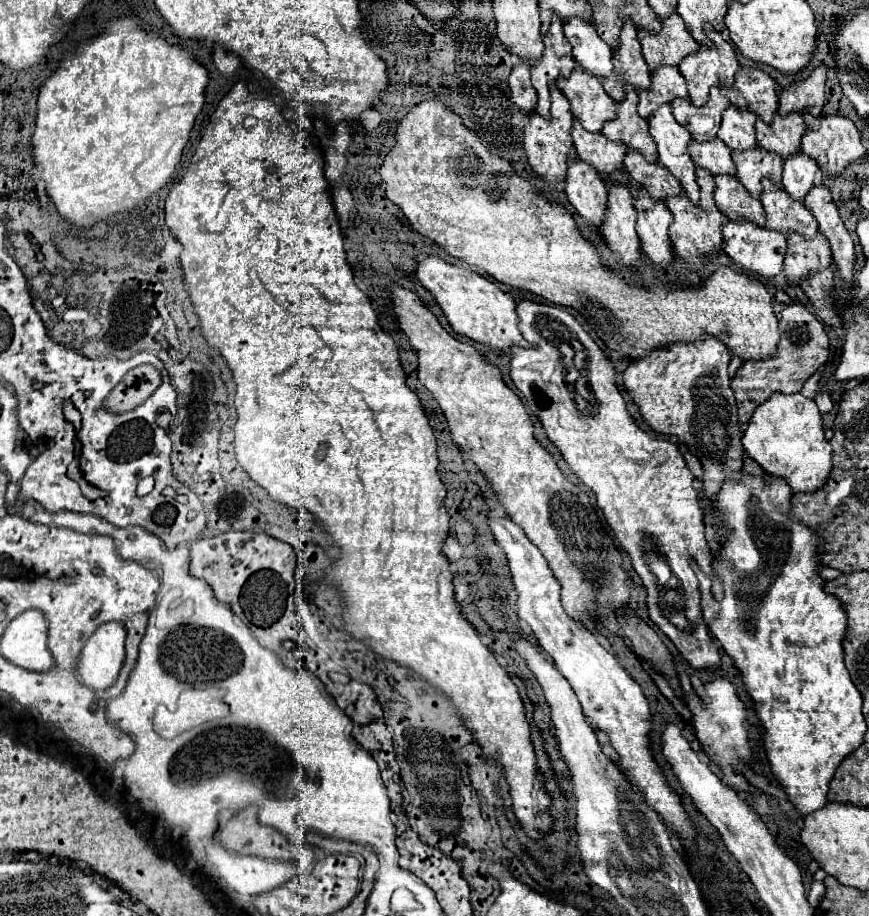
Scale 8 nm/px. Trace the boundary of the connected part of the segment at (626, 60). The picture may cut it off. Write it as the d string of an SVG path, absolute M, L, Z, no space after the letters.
M623 20L619 48L613 52L613 78L603 80L605 92L613 100L623 100L623 86L633 84L635 88L649 88L649 66L641 56L641 44L637 42L637 28L631 20Z

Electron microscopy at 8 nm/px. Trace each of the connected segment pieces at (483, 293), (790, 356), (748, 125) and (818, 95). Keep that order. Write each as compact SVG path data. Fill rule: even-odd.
M427 256L417 264L417 280L435 296L451 328L457 334L489 344L497 350L509 352L511 344L525 346L525 340L517 328L513 296L499 290L489 278L473 270L463 270L455 264L445 262L441 256Z
M793 304L793 318L787 318L787 312L781 312L779 320L781 340L777 344L777 352L767 360L745 360L735 376L731 378L731 390L735 394L739 406L739 422L747 424L753 408L767 400L773 392L799 392L803 382L827 362L829 356L829 338L825 334L823 324L817 320L815 314L809 312L805 304Z
M729 106L723 112L723 120L717 138L723 140L731 150L749 150L757 146L755 140L755 114L745 108Z
M819 64L817 68L813 68L811 76L807 80L799 80L793 82L787 88L781 88L779 92L779 112L793 112L793 110L805 110L809 108L809 112L813 116L819 116L823 110L823 90L825 90L825 74L827 74L827 66Z

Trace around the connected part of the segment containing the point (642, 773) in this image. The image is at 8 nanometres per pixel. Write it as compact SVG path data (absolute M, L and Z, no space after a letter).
M485 478L485 486L487 488L483 492L483 498L485 498L487 510L489 510L487 512L489 526L507 556L507 564L511 570L511 582L517 590L517 616L531 628L539 646L555 660L557 670L569 680L571 688L575 690L575 694L583 706L585 716L597 728L605 730L609 734L609 742L615 748L615 752L619 754L621 770L629 776L629 782L633 784L633 788L637 788L649 800L649 806L663 816L663 820L671 826L673 832L677 832L677 836L681 838L681 844L685 848L691 848L693 846L691 840L695 836L693 824L689 822L679 796L675 792L671 792L671 788L667 786L667 782L649 750L651 710L643 696L641 686L637 684L637 680L633 680L627 674L627 670L619 664L619 660L599 642L599 638L591 630L587 630L583 624L579 624L565 612L565 608L559 600L561 588L559 588L551 568L547 566L545 556L525 536L521 526L509 518L493 484L489 484L487 478Z

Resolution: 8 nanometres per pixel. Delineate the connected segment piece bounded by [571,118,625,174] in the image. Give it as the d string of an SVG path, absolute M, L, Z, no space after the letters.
M573 118L571 138L577 154L593 164L599 174L611 174L615 168L623 164L625 148L619 142L607 140L601 132L589 132L581 126L579 118Z

